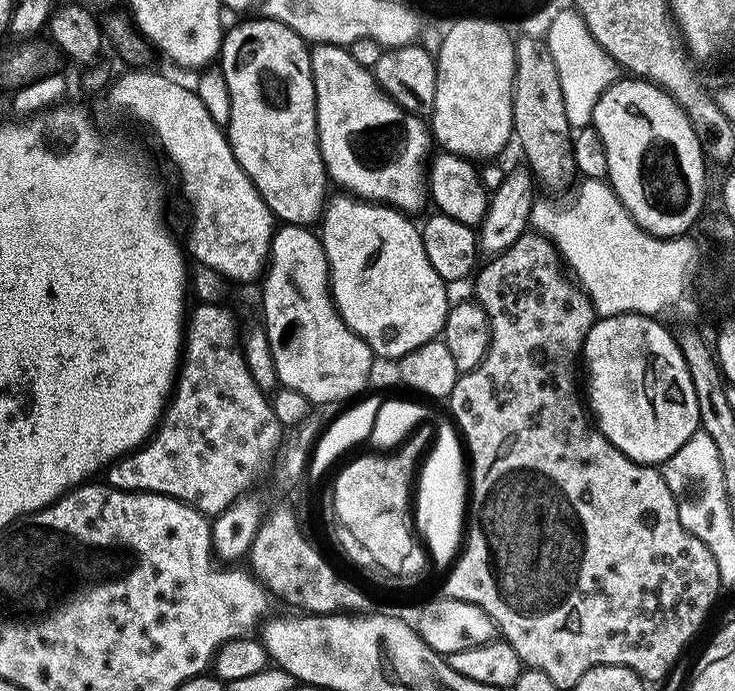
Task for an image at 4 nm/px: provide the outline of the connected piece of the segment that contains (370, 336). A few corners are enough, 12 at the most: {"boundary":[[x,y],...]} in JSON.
{"boundary":[[336,194],[332,298],[388,360],[441,339],[449,285],[411,215]]}

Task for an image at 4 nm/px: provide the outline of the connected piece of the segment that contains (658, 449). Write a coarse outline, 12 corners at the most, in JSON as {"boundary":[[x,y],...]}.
{"boundary":[[599,319],[582,362],[595,425],[661,467],[701,431],[675,335]]}

